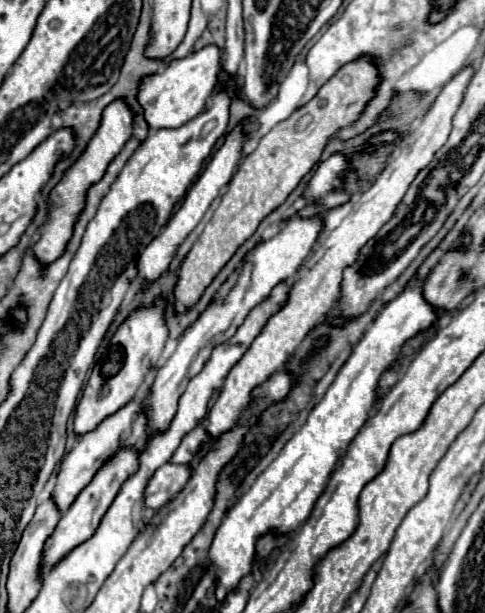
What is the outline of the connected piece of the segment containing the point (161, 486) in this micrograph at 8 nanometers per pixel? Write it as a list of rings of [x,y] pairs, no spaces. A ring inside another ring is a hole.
[[[168,462],[160,466],[144,490],[146,506],[152,510],[158,510],[164,504],[168,504],[184,488],[190,476],[192,476],[190,464],[170,464]]]

